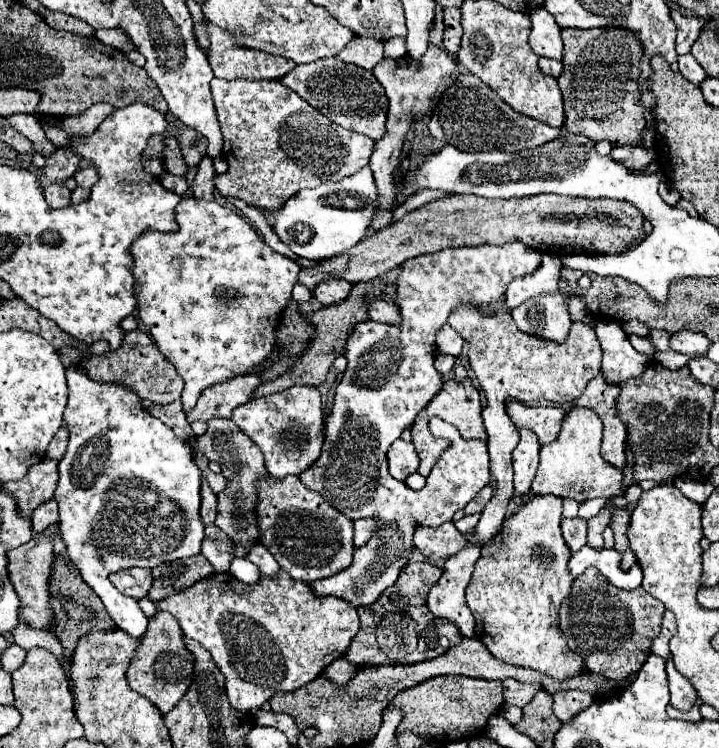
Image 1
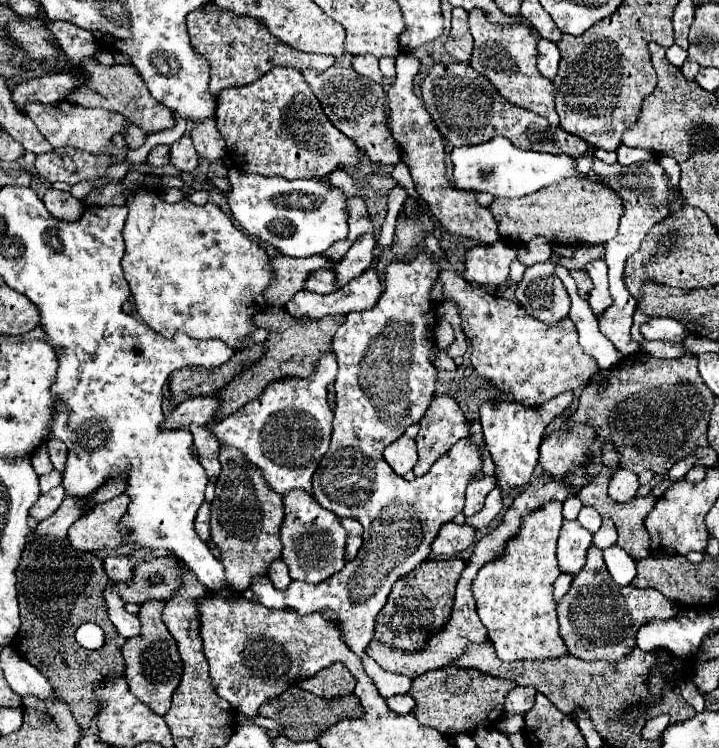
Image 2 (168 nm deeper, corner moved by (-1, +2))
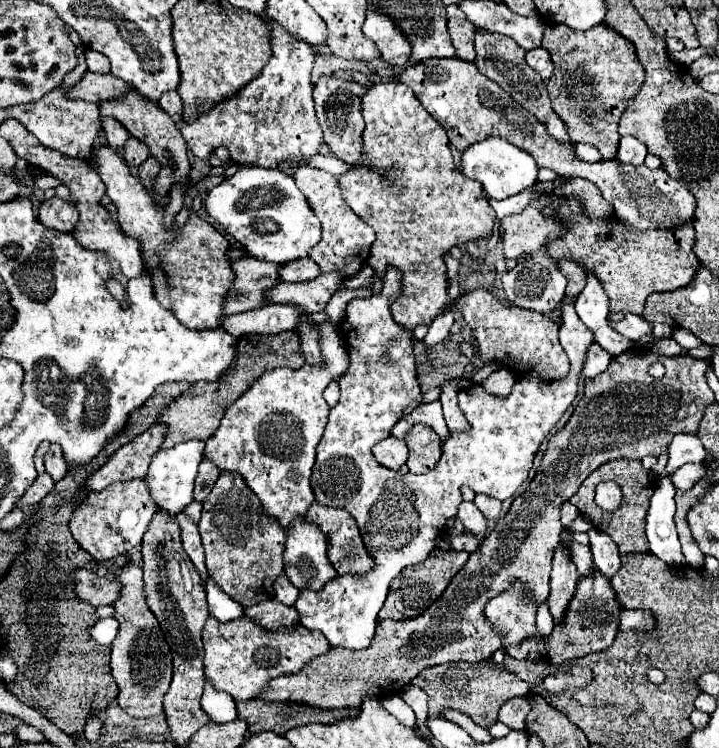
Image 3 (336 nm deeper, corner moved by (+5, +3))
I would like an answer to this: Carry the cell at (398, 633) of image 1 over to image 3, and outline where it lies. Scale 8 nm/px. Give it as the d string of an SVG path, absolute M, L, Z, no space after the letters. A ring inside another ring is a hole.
M434 549L430 553L430 557L422 563L418 563L418 567L406 567L406 571L402 571L402 575L398 575L398 579L394 579L390 583L390 593L386 597L386 603L378 615L378 621L382 619L414 619L418 617L422 611L426 611L448 587L448 583L452 581L452 577L464 567L464 563L468 561L468 553L466 551L440 551Z

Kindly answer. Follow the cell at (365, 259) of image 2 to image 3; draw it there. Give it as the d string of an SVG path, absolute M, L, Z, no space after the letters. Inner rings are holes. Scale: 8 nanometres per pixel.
M330 271L306 283L278 283L268 291L270 303L292 303L310 313L324 311L330 297L340 289L342 275Z

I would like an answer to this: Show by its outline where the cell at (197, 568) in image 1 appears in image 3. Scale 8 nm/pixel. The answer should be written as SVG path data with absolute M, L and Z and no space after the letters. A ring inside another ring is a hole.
M82 569L74 573L74 579L78 597L94 607L112 605L114 599L118 599L118 591L122 591L122 583L118 583L118 575L112 571L100 577L92 569Z

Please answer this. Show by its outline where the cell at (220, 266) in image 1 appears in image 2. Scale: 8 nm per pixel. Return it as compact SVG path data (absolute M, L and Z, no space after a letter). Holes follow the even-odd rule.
M138 188L132 196L128 196L126 208L126 252L122 258L122 268L136 300L136 312L150 328L164 332L164 336L172 336L174 330L182 330L192 338L220 338L232 348L238 340L256 330L252 328L252 312L260 312L260 308L266 306L260 304L260 288L272 280L270 272L266 270L270 258L258 246L258 242L252 242L246 234L242 234L232 224L228 214L210 202L196 206L184 198L170 204L156 192Z

